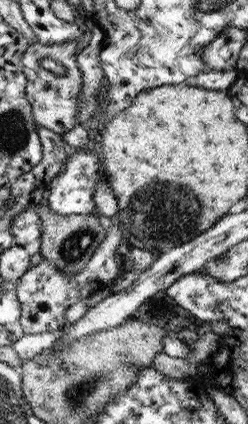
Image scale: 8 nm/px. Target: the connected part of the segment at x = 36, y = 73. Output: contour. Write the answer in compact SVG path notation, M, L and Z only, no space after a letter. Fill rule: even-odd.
M77 40L68 41L65 44L43 45L39 43L31 44L22 59L26 72L26 96L30 98L31 105L34 106L34 117L39 125L62 135L71 131L77 126L79 91L82 88L82 73L78 68ZM45 57L50 57L54 61L61 62L66 68L64 76L50 73L39 66L39 62Z

